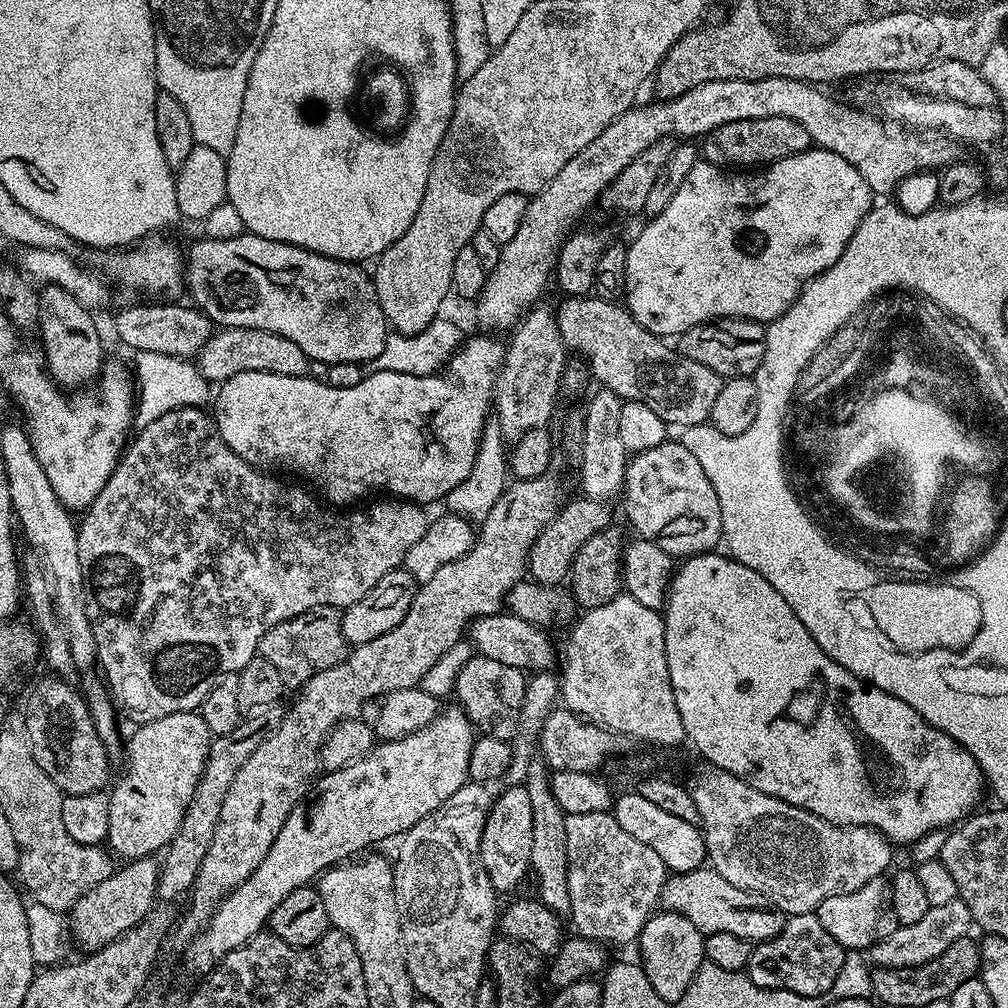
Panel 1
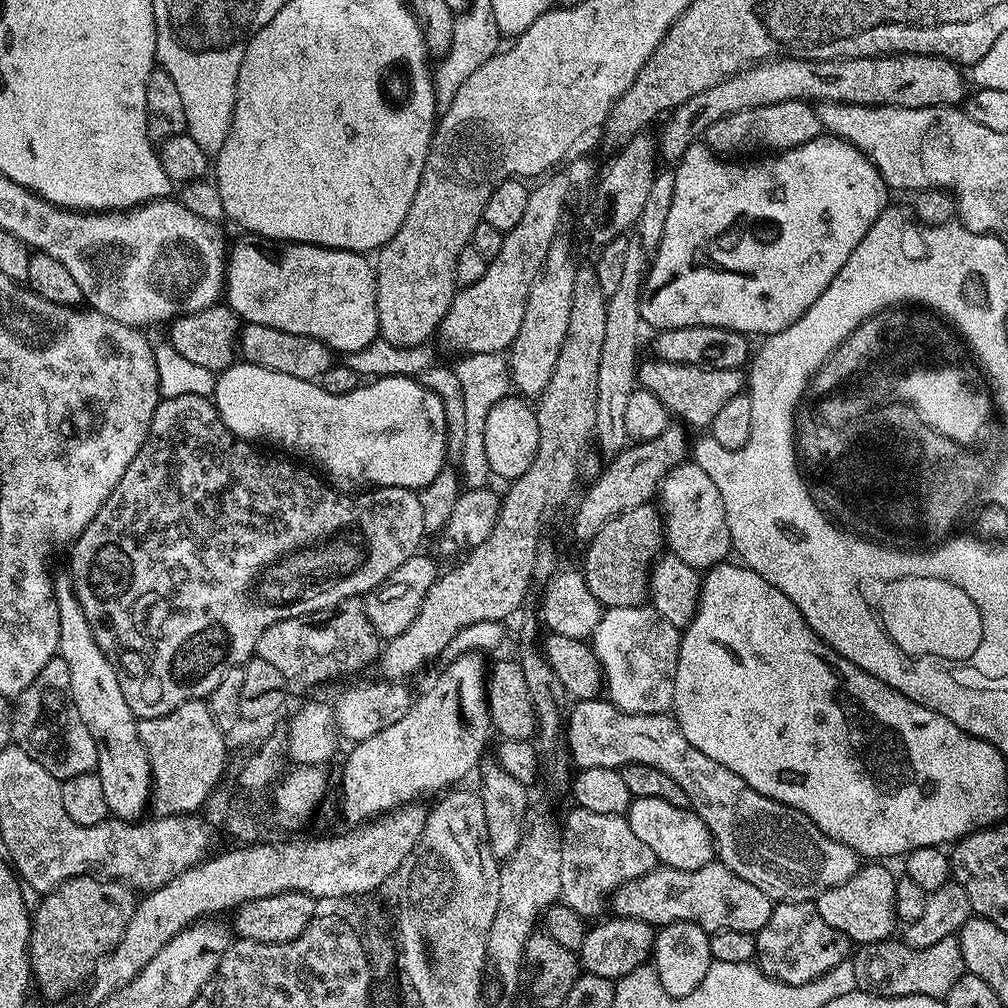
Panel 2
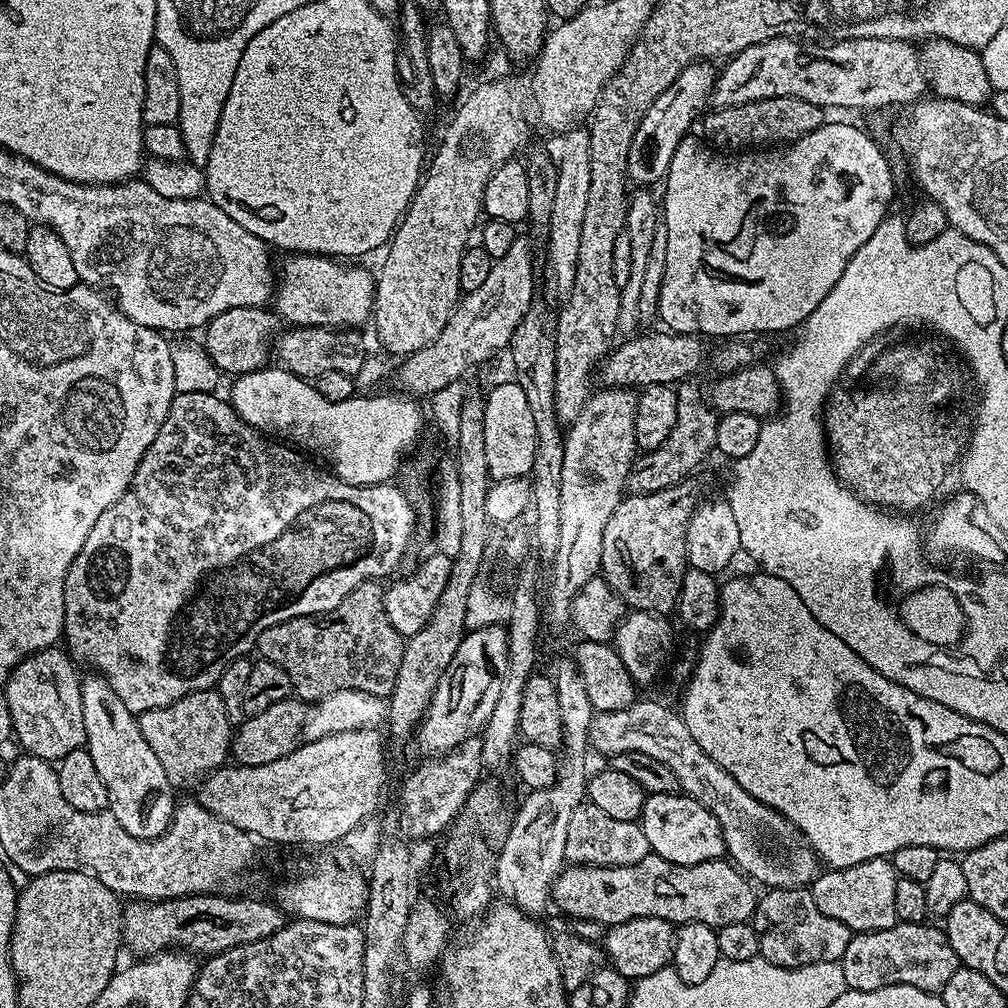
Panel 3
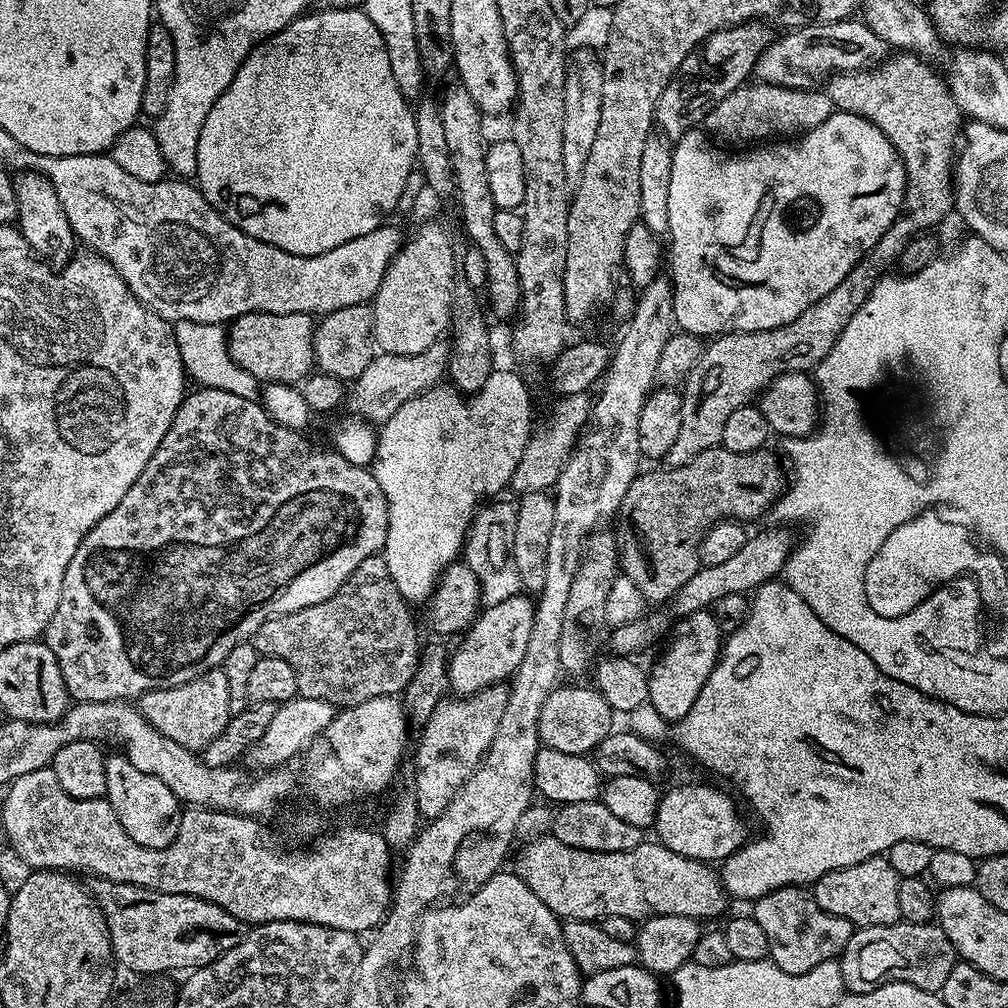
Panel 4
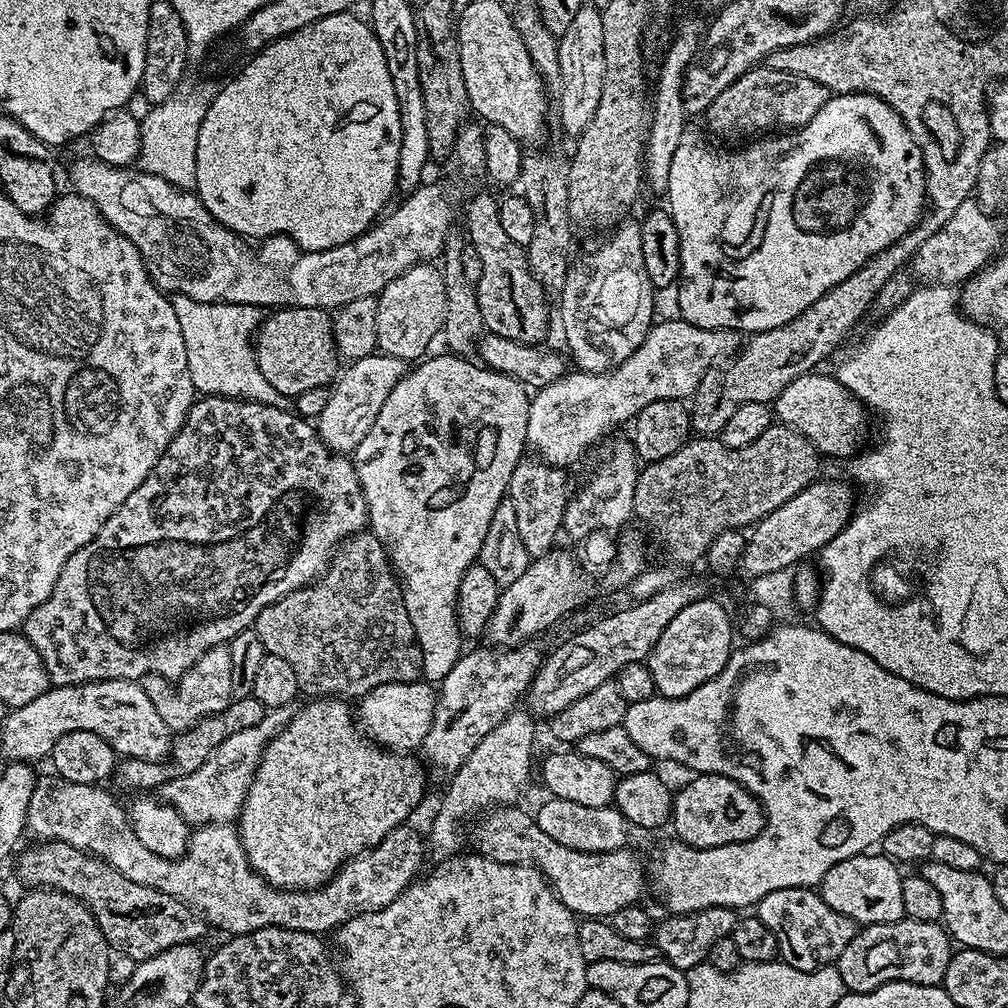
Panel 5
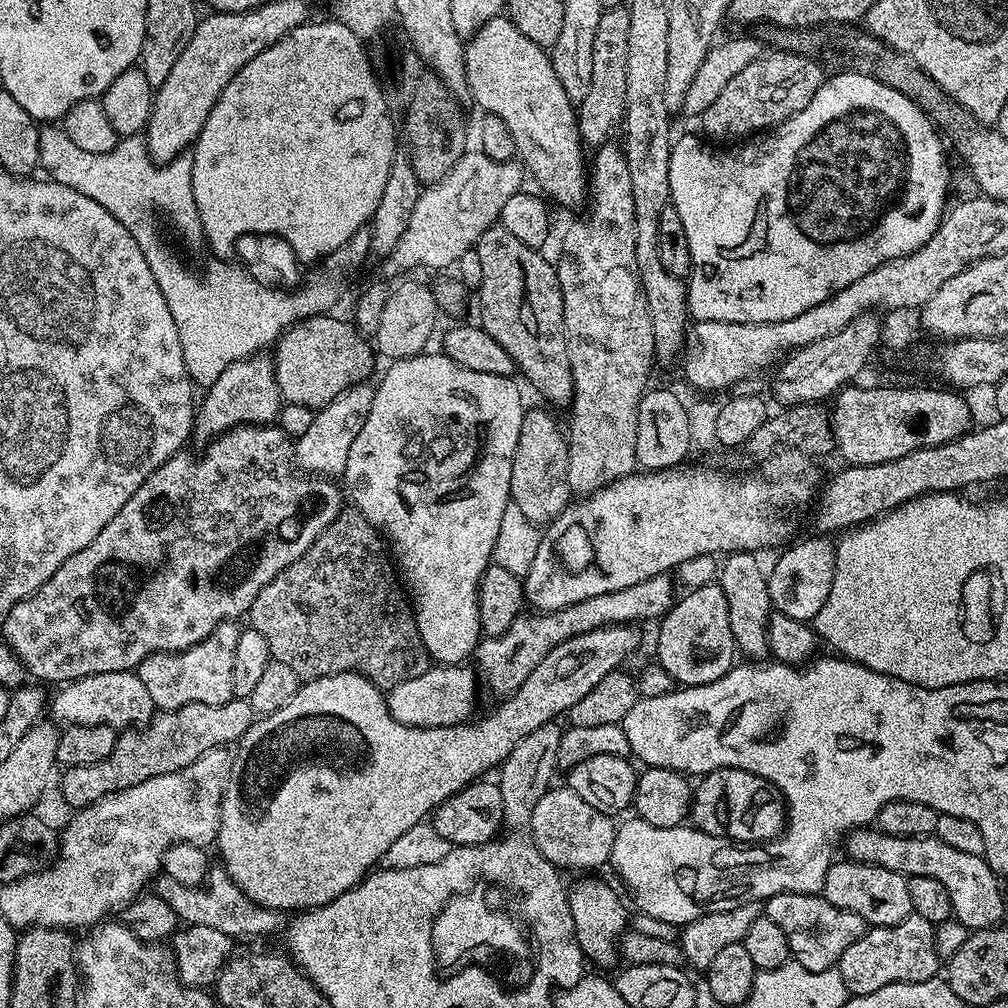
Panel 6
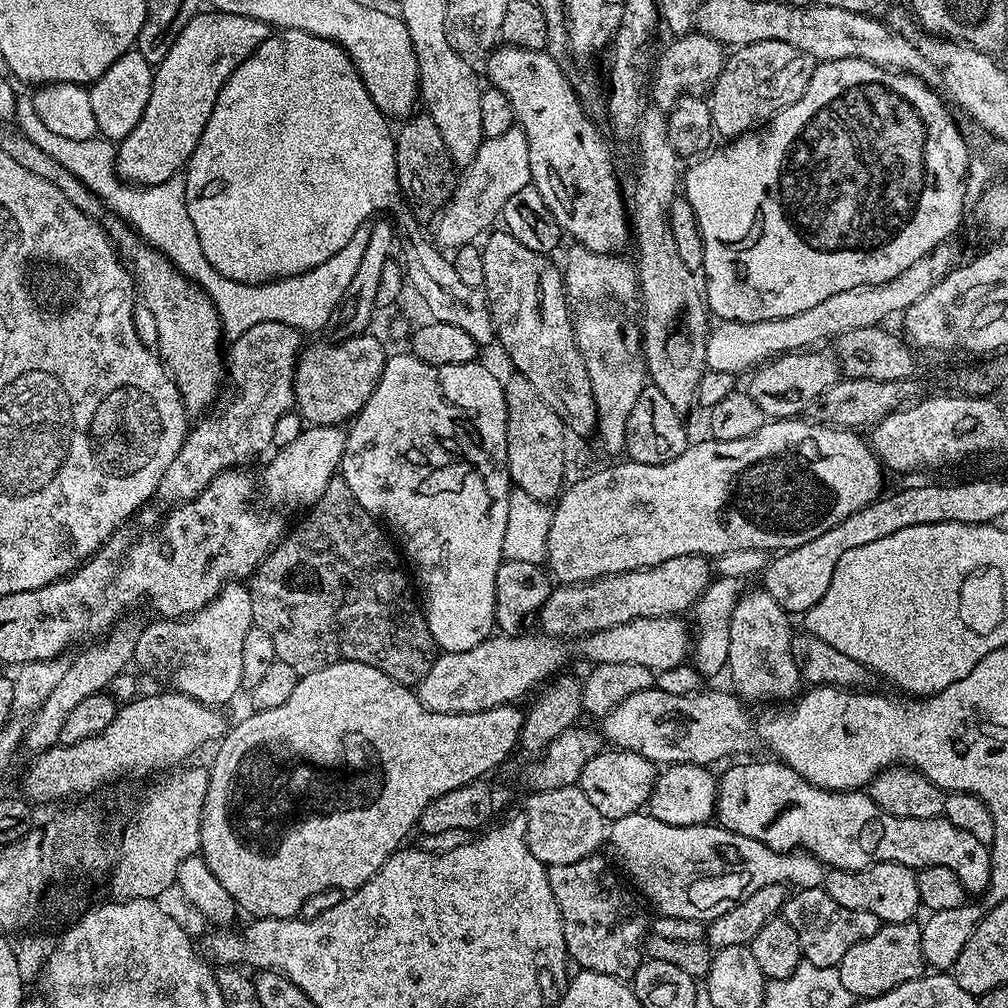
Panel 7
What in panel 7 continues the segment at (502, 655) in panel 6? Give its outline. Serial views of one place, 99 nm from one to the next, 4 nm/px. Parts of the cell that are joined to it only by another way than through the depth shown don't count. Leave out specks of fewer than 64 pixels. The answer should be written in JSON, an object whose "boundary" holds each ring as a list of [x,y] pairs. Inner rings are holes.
{"boundary":[[[683,556],[658,562],[658,566],[630,570],[613,576],[603,576],[589,580],[586,584],[560,584],[553,587],[552,593],[540,607],[539,631],[545,636],[555,636],[569,642],[590,632],[610,630],[610,626],[622,626],[624,622],[634,622],[636,618],[658,618],[659,616],[680,616],[693,607],[696,600],[714,579],[714,568],[707,556]]]}

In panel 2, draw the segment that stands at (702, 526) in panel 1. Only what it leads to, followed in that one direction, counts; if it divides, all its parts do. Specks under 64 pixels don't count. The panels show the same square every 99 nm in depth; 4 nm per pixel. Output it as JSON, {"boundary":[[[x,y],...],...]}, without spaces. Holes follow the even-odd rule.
{"boundary":[[[685,462],[670,470],[670,474],[666,474],[666,478],[660,483],[659,500],[664,521],[664,539],[671,555],[682,558],[682,562],[697,570],[707,570],[715,564],[725,563],[733,555],[722,496],[714,486],[713,479],[701,466],[695,462]]]}

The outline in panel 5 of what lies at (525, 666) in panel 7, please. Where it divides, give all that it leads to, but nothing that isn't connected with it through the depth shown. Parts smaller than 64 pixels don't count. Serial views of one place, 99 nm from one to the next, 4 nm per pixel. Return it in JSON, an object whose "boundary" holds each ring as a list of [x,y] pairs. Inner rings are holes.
{"boundary":[[[423,679],[405,684],[378,686],[367,692],[359,701],[359,723],[375,743],[393,752],[411,753],[423,745],[426,734],[430,730],[437,695],[437,689]]]}

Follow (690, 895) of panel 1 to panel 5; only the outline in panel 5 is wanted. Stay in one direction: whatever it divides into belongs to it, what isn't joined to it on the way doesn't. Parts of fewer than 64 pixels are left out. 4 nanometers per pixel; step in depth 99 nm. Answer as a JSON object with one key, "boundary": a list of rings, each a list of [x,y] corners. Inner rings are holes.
{"boundary":[[[520,806],[493,807],[487,814],[481,815],[479,820],[475,848],[479,855],[489,856],[494,862],[503,864],[532,865],[546,877],[549,886],[556,891],[556,896],[577,917],[611,918],[615,912],[622,910],[622,906],[640,904],[643,901],[644,888],[646,892],[646,864],[631,852],[631,847],[625,846],[609,852],[570,850],[570,846],[562,846],[562,842],[554,842],[554,838],[550,838],[550,834],[546,834],[546,830],[538,826],[535,815],[531,811],[523,812]]]}

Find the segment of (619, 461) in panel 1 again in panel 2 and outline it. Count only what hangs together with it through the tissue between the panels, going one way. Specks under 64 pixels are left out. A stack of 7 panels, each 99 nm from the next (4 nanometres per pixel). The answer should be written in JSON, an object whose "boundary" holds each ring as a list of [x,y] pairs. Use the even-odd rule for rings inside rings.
{"boundary":[[[639,242],[629,243],[626,250],[626,262],[622,273],[622,282],[618,285],[618,294],[607,297],[606,306],[606,338],[602,342],[602,358],[598,362],[598,402],[597,418],[594,433],[594,444],[607,454],[621,452],[629,443],[625,428],[626,402],[634,390],[636,373],[638,370],[638,359],[636,351],[640,348],[640,328],[645,327],[644,319],[640,313],[640,289],[644,284],[646,275],[646,253]]]}

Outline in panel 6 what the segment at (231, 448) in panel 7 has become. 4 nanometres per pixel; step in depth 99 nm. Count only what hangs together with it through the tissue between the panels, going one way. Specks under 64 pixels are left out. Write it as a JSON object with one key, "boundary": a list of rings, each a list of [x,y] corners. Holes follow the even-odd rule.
{"boundary":[[[257,354],[247,356],[222,370],[218,382],[207,385],[204,401],[199,401],[194,416],[194,432],[204,442],[224,435],[241,424],[272,424],[279,417],[282,397],[278,390],[276,361],[271,355]]]}

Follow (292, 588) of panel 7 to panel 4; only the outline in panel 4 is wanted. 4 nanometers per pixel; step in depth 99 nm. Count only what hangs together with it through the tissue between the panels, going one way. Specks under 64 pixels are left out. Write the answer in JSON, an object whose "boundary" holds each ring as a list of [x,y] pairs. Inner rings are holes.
{"boundary":[[[383,555],[366,558],[354,574],[326,602],[318,606],[306,606],[294,614],[282,614],[262,622],[256,631],[254,643],[260,656],[282,658],[294,669],[294,678],[298,678],[298,693],[306,698],[318,698],[340,708],[349,708],[370,698],[396,696],[403,693],[404,687],[414,678],[414,670],[420,661],[422,643],[416,622],[412,618],[413,609],[408,601],[398,594],[390,570],[386,570]]]}

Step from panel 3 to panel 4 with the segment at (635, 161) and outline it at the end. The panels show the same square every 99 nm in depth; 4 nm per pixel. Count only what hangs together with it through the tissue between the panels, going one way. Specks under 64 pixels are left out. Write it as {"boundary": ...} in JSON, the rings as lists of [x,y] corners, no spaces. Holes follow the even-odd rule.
{"boundary":[[[749,22],[721,28],[704,41],[701,56],[693,55],[681,62],[676,75],[662,90],[654,113],[655,123],[661,124],[665,128],[661,129],[669,137],[679,138],[695,129],[696,120],[703,121],[712,111],[715,101],[726,98],[729,92],[735,92],[749,79],[748,72],[750,76],[757,58],[770,43],[770,35],[763,27],[767,28],[763,23]]]}

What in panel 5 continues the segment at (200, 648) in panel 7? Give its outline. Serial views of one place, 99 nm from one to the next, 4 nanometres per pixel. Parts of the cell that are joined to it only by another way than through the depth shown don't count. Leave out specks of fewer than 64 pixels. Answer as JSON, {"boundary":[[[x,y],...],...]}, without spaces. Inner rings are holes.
{"boundary":[[[219,644],[206,650],[206,654],[202,654],[202,658],[198,658],[198,662],[194,662],[194,666],[190,666],[190,670],[186,670],[186,674],[182,674],[177,680],[167,680],[164,676],[150,674],[144,677],[142,683],[146,698],[154,702],[154,710],[158,710],[162,722],[166,722],[169,733],[189,732],[200,720],[213,716],[215,712],[225,712],[232,704],[234,697],[230,682],[228,645]]]}

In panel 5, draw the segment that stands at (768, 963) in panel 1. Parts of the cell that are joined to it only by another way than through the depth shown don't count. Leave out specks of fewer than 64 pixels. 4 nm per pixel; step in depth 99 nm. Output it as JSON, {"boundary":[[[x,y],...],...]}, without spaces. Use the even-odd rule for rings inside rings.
{"boundary":[[[810,888],[774,890],[774,894],[766,894],[755,905],[754,915],[766,922],[774,938],[778,938],[779,959],[803,972],[835,965],[858,931],[853,920],[846,918],[846,914],[838,914],[838,910],[830,910],[819,891]]]}

